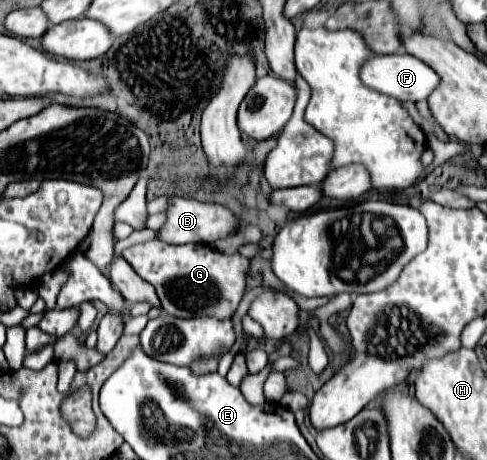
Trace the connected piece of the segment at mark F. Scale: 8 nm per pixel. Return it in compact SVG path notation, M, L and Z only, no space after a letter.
M395 53L395 55L375 55L373 59L369 59L363 69L361 69L361 81L367 87L373 87L375 91L381 91L389 97L401 99L401 101L421 101L427 99L431 95L431 91L435 91L435 87L439 87L439 75L421 59L409 55L409 53Z

